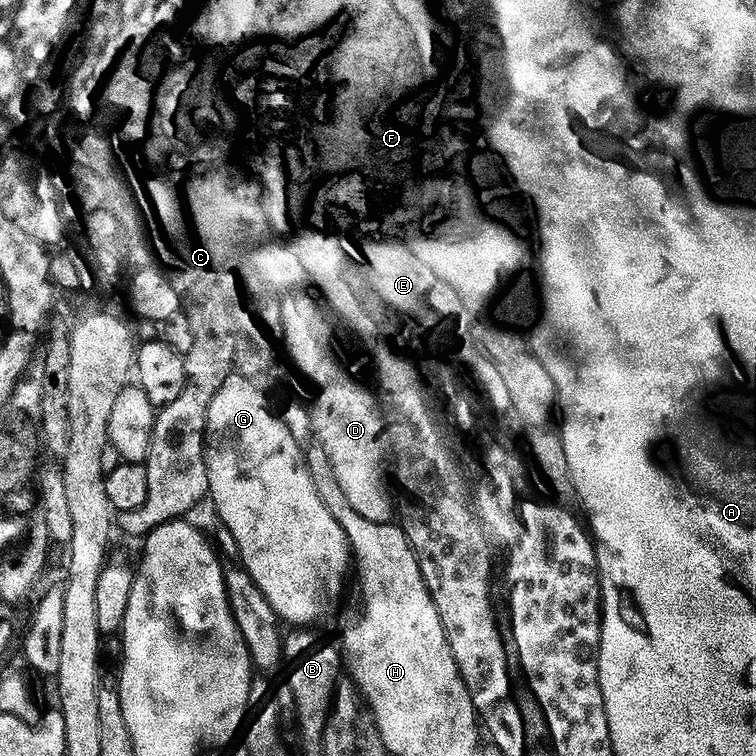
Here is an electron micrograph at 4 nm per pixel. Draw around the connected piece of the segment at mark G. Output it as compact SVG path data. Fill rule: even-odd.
M233 374L226 378L226 382L218 390L218 394L215 394L209 408L207 429L207 462L209 468L210 496L212 500L216 499L216 512L220 515L220 519L218 519L219 523L228 527L230 534L234 536L234 541L237 543L237 550L239 552L239 559L241 561L244 560L242 568L252 576L258 590L269 600L270 606L273 607L279 619L284 622L289 620L292 626L316 626L312 624L318 623L335 606L336 599L344 592L344 579L350 576L350 569L354 564L352 547L348 545L348 539L342 530L342 526L338 526L334 514L330 514L326 502L320 497L318 486L308 469L308 462L304 457L304 451L300 448L300 444L294 438L294 434L290 434L290 430L285 426L279 415L273 409L271 412L268 407L270 407L268 397L258 391L245 376L239 374Z

